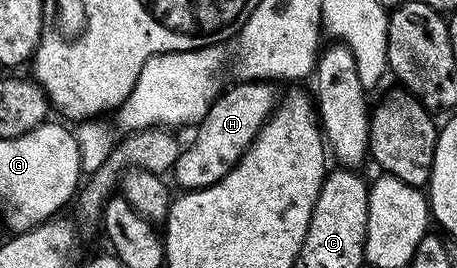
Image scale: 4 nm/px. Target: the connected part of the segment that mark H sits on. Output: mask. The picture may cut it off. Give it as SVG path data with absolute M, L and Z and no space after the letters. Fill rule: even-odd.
M241 80L238 86L213 99L213 107L196 127L197 135L182 149L177 163L173 165L172 177L177 177L182 191L202 190L227 176L231 168L245 155L263 124L273 113L279 94L265 80Z

